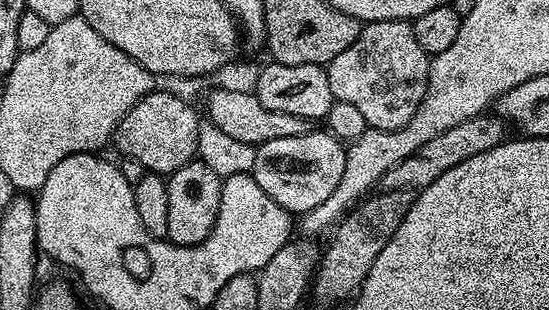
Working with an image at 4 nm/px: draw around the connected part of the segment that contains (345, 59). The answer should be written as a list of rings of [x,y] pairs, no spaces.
[[[389,19],[367,23],[362,32],[344,49],[344,53],[325,64],[328,85],[332,85],[332,93],[337,101],[348,101],[364,116],[367,128],[375,131],[399,131],[416,117],[416,111],[424,101],[430,80],[430,60],[424,49],[420,49],[420,41],[416,41],[413,22],[404,19]]]

